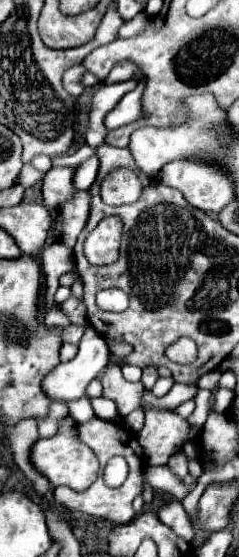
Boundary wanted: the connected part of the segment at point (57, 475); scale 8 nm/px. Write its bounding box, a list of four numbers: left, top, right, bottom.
[32,417,98,491]

